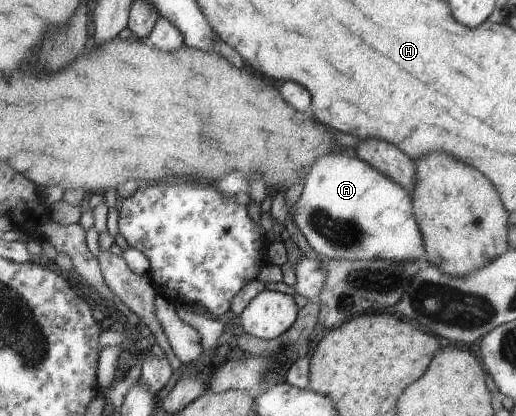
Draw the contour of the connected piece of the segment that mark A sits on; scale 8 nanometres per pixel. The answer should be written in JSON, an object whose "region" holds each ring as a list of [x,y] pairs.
{"region":[[[332,153],[318,157],[304,177],[304,189],[288,209],[292,221],[316,255],[344,261],[417,261],[423,260],[423,233],[406,189],[359,158]]]}

